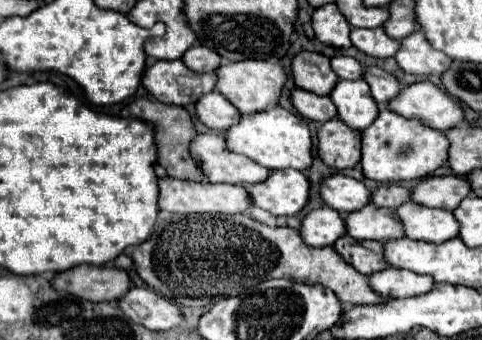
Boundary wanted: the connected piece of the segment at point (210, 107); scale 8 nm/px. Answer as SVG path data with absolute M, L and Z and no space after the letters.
M215 90L197 102L197 116L211 130L229 130L241 120L241 112Z

